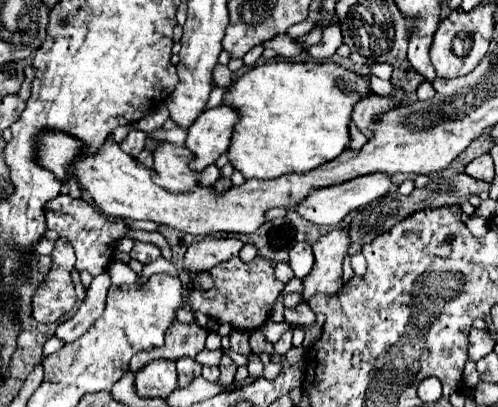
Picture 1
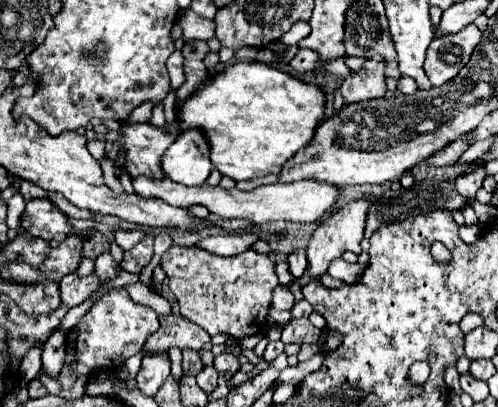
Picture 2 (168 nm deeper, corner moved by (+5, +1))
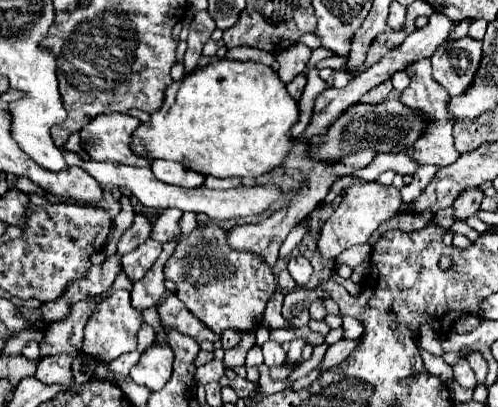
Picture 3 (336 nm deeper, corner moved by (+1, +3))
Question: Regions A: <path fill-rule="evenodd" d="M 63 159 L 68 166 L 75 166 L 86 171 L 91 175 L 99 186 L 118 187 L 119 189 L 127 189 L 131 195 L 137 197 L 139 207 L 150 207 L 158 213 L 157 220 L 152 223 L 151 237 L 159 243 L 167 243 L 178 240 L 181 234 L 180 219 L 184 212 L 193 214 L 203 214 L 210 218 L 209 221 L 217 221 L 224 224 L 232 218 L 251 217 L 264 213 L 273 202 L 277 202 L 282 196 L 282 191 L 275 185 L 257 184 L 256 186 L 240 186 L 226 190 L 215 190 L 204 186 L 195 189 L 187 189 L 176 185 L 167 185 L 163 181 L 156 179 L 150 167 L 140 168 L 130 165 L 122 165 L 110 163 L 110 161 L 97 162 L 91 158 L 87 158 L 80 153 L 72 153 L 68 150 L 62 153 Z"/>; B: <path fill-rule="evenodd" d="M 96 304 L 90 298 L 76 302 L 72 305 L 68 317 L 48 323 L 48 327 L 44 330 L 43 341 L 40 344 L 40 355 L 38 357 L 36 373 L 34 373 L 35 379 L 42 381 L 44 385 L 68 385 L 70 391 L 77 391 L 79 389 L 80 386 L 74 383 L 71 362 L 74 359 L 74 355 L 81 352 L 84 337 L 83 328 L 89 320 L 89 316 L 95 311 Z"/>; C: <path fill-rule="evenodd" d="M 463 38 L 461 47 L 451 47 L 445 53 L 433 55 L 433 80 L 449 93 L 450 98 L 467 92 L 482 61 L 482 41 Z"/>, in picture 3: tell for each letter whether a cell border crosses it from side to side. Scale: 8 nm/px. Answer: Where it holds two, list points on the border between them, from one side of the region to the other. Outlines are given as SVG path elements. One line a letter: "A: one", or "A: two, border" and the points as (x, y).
A: two, border (184, 211), (179, 208), (169, 207), (158, 213)
B: two, border (73, 356), (68, 353), (60, 353), (47, 355), (38, 360)
C: one

